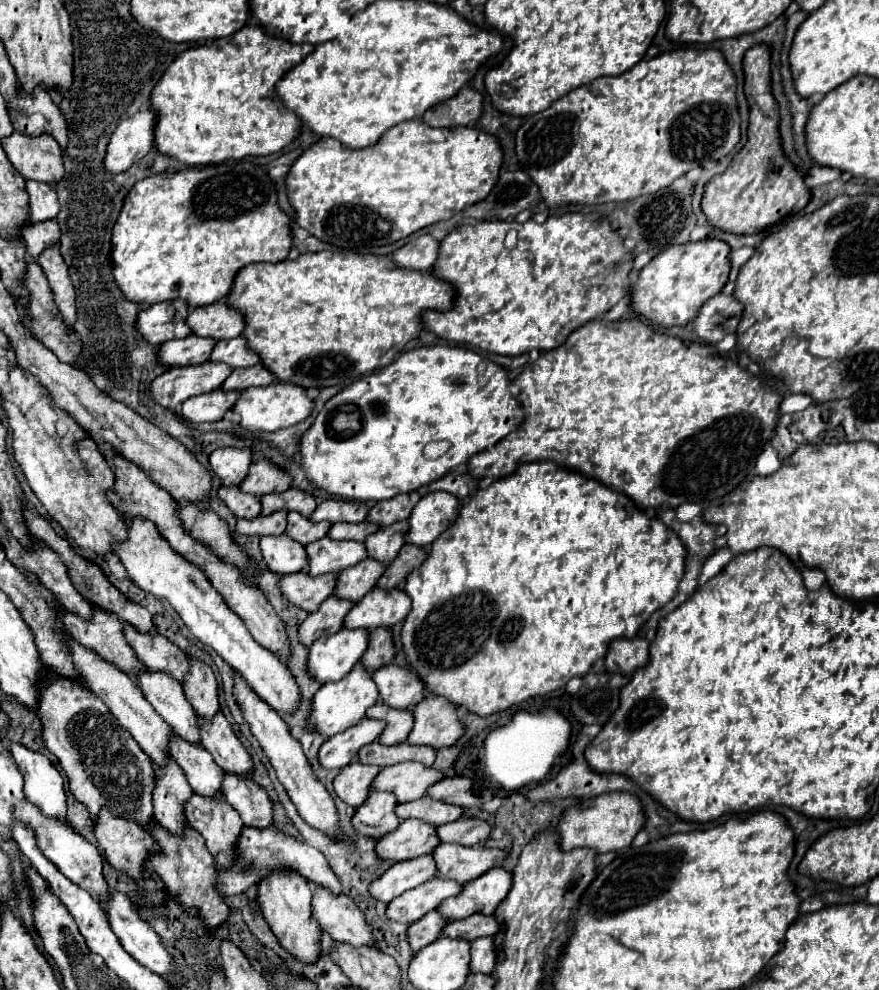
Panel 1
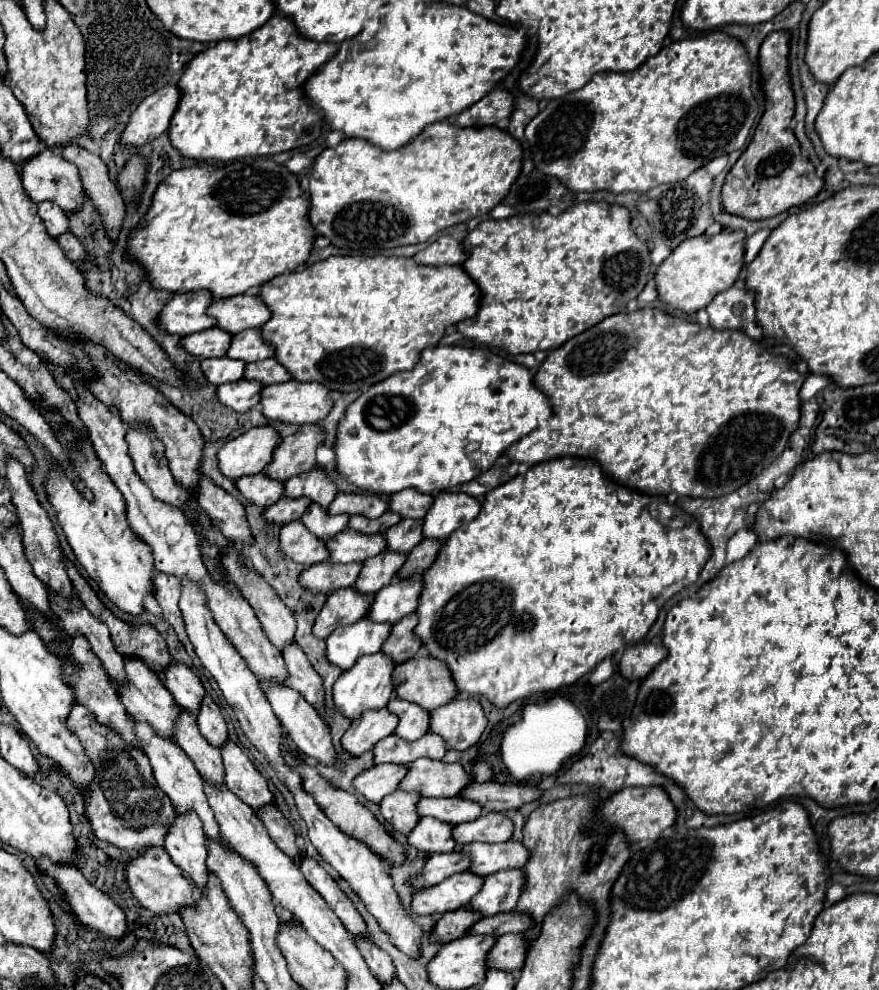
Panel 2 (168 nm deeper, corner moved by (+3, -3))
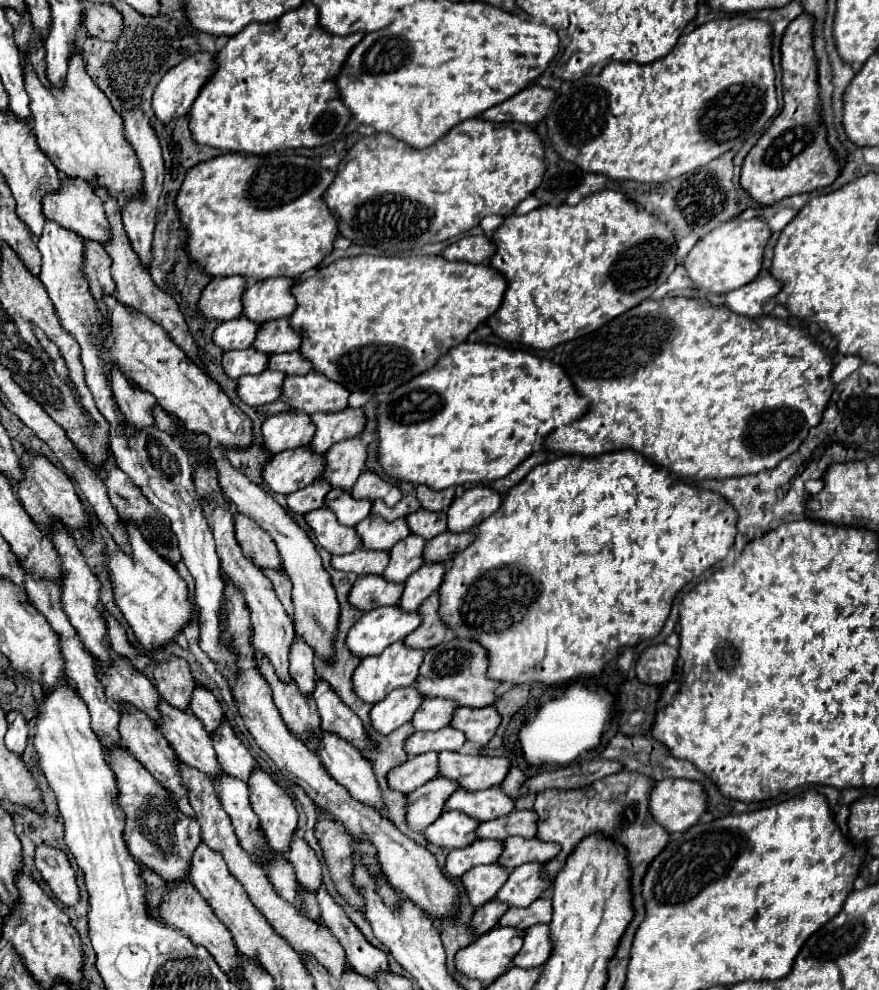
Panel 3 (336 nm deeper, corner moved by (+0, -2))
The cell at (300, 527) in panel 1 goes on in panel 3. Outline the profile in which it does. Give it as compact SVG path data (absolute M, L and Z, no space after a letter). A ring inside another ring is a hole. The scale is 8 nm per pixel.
M331 490L327 494L327 500L323 504L325 508L331 508L331 512L335 512L339 524L353 528L357 522L361 522L369 510L371 510L371 502L369 500L351 500L349 492L343 490Z

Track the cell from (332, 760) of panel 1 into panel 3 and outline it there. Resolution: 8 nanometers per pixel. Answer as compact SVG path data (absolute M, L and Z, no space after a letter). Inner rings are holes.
M413 686L397 688L395 692L391 692L391 696L387 696L385 700L381 700L371 708L369 718L373 730L383 736L391 734L393 730L397 730L399 726L403 726L413 718L419 704L421 694Z

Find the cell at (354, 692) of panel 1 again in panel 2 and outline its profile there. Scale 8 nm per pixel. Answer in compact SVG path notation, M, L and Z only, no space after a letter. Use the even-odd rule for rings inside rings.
M382 651L380 653L374 653L374 655L364 655L360 657L354 667L350 667L348 671L344 671L338 681L334 683L334 703L336 707L350 719L356 719L360 717L366 709L380 709L380 707L386 707L390 695L394 693L394 679L392 679L392 673L394 673L394 667L396 663L384 655Z

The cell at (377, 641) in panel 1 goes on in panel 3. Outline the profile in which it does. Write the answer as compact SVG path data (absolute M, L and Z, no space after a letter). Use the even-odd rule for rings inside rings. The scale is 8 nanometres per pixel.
M433 592L419 608L419 616L421 616L421 624L419 628L415 628L403 642L409 648L417 648L417 650L429 650L433 646L437 646L443 636L447 626L439 620L437 614L439 608L439 600L437 600L437 592Z

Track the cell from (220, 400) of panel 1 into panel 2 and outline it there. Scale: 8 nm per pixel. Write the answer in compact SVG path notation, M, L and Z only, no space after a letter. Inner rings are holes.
M242 379L238 383L224 383L218 387L218 399L222 405L230 407L236 413L244 413L260 403L262 383Z

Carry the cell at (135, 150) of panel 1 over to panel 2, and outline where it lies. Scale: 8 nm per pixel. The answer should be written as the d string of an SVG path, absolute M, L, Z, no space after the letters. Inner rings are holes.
M174 83L148 95L132 113L122 135L122 145L144 145L160 137L168 127L180 103L180 89Z

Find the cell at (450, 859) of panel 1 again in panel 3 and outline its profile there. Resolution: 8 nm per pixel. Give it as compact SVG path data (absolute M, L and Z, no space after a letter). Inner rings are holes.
M509 836L503 840L503 852L497 860L499 866L513 870L521 864L527 862L547 862L559 854L559 846L553 842L543 842L543 840L525 840L521 836Z

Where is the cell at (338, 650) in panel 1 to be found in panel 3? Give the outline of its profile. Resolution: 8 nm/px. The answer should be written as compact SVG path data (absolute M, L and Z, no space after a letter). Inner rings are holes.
M397 606L375 608L363 614L347 632L345 646L357 658L377 656L393 642L403 640L419 626L417 612L403 612Z

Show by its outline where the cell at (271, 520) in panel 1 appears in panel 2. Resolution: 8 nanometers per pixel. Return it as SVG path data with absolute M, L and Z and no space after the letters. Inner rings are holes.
M282 497L280 501L276 501L276 505L268 507L264 517L270 521L270 523L288 523L288 521L296 521L304 515L304 511L308 509L312 501L308 497Z

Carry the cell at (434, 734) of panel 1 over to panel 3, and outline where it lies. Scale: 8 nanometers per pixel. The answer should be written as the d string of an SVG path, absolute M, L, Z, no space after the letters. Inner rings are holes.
M493 706L485 708L457 708L451 718L451 728L465 732L465 738L477 744L487 744L501 722Z

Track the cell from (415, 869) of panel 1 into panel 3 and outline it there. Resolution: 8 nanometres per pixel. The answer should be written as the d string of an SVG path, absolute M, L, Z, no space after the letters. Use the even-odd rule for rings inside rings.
M475 840L473 844L451 850L447 854L447 874L449 876L463 876L469 868L481 866L481 864L493 864L497 862L501 854L501 842L497 840Z

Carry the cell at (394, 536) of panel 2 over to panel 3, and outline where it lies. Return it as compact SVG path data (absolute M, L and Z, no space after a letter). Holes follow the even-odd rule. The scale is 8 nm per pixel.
M423 508L413 512L411 516L407 516L407 524L409 524L409 530L413 534L419 534L425 540L431 540L437 534L447 530L445 512L429 512L429 510L423 510Z

